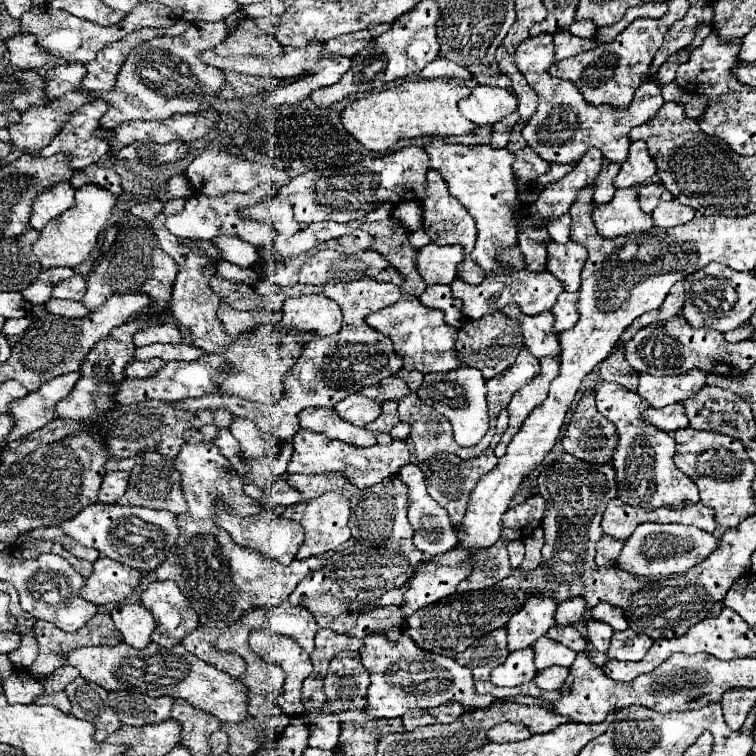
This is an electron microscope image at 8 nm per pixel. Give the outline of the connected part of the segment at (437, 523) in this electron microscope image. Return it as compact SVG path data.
M407 464L407 466L401 468L399 476L409 486L409 510L407 512L409 512L409 522L411 522L411 526L415 530L413 544L417 546L417 550L421 550L425 554L431 554L431 556L437 556L437 554L453 550L457 546L455 528L451 526L447 512L427 494L427 490L425 490L425 476L423 476L421 468L417 464Z

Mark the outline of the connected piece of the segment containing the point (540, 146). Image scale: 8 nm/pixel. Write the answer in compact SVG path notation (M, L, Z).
M539 34L535 38L521 42L515 52L515 64L519 72L525 76L529 86L539 94L539 108L521 130L527 144L547 162L577 164L579 158L587 152L587 148L595 146L601 150L601 154L607 160L615 164L623 164L629 152L629 144L631 144L629 140L631 128L653 120L659 108L663 106L665 100L661 96L661 88L657 88L653 80L641 84L629 108L615 108L607 104L593 106L581 96L579 88L573 82L553 78L547 72L547 68L553 62L555 62L555 44L553 44L551 34Z

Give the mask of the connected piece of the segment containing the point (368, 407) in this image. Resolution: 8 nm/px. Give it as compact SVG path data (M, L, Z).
M349 394L345 400L337 402L335 410L343 420L355 426L365 426L367 422L373 422L381 414L381 406L375 400L361 398L357 394Z

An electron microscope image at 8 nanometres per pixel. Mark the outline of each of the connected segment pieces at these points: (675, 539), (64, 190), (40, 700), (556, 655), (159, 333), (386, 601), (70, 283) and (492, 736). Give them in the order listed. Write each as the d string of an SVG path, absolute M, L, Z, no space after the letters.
M645 522L635 528L635 532L625 540L625 546L617 558L617 566L625 572L647 576L647 578L665 578L671 574L681 574L691 566L705 560L713 548L717 548L717 538L709 532L703 532L695 526L683 524L655 524Z
M61 182L49 188L49 192L37 196L29 224L33 230L43 230L53 218L61 216L73 206L75 206L75 188L69 182Z
M53 692L53 694L41 694L35 698L37 704L51 704L63 712L69 712L71 710L71 704L69 704L69 698L65 696L65 692Z
M541 638L533 644L535 648L535 666L537 670L545 670L549 666L571 666L575 660L575 652L565 648L561 642L549 640L549 638Z
M155 324L147 330L141 330L133 336L135 340L135 346L141 348L141 346L147 346L147 344L157 344L157 342L169 342L169 344L179 344L183 342L181 340L181 330L177 328L177 324Z
M399 588L397 590L389 590L389 592L385 592L385 596L375 600L375 604L379 604L379 606L391 606L391 604L399 606L399 604L403 604L403 594L401 594Z
M73 274L71 278L59 282L55 286L53 298L69 298L69 300L81 300L85 296L85 278L81 274Z
M513 722L497 724L487 732L489 742L515 742L515 740L525 740L529 736L531 736L529 728L525 728L521 724L513 724Z

